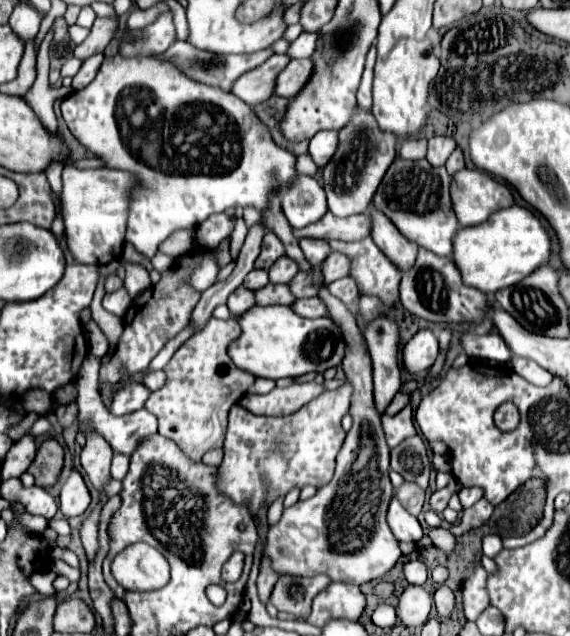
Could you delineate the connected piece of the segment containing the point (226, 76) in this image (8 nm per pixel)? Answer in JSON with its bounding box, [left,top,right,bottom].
[162,41,272,91]

